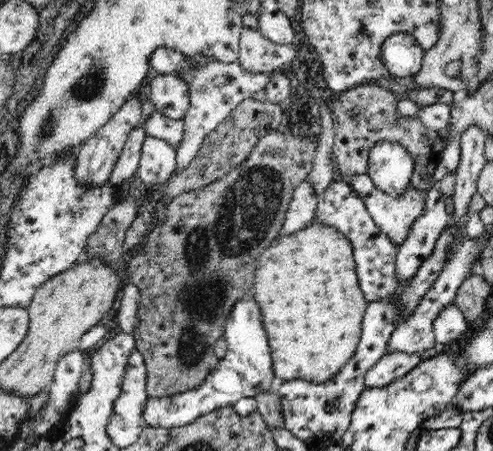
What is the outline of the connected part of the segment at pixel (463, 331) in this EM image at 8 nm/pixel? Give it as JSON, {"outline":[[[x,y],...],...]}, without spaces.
{"outline":[[[453,303],[444,306],[433,322],[435,342],[456,344],[466,340],[468,321],[463,312]]]}

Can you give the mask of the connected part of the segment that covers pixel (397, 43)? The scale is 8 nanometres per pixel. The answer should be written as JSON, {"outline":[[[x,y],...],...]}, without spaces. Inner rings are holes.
{"outline":[[[394,34],[382,43],[381,59],[393,76],[414,76],[422,66],[425,50],[410,34]]]}

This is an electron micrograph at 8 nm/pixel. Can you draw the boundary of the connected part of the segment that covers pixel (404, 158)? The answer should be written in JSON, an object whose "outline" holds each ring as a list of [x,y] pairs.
{"outline":[[[377,142],[370,149],[367,174],[386,194],[404,194],[411,185],[414,169],[414,157],[397,142]]]}

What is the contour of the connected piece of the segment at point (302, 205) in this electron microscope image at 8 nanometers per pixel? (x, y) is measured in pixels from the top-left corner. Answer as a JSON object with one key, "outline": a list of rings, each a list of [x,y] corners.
{"outline":[[[303,182],[293,190],[290,206],[286,210],[278,237],[291,235],[306,228],[314,220],[317,196],[310,182]]]}

